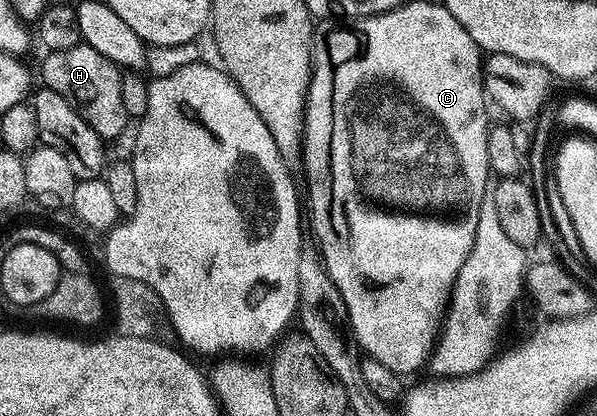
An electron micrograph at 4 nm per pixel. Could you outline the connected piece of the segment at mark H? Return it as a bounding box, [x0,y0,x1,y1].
[42,43,129,143]

